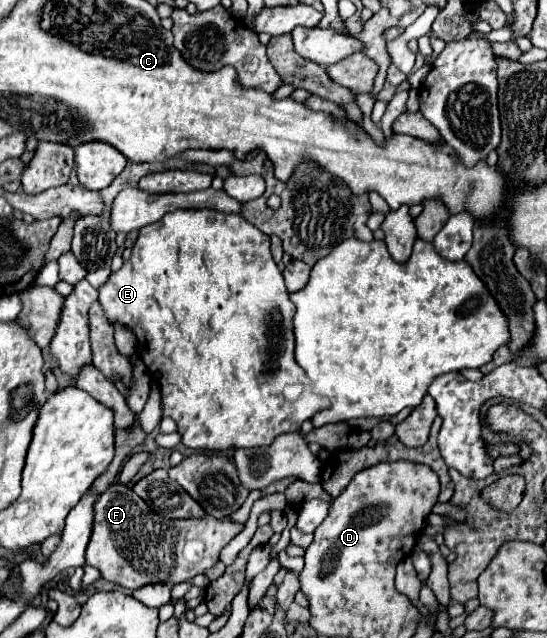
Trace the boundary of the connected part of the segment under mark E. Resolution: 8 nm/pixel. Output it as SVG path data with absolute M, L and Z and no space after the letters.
M187 208L187 210L173 210L171 214L165 214L159 222L153 226L147 226L145 230L139 230L139 236L133 244L129 264L123 264L121 270L111 274L111 268L98 268L88 272L86 279L96 289L99 288L99 302L105 310L105 316L109 322L121 322L129 330L133 330L137 338L137 354L145 362L151 376L159 382L161 398L163 398L163 416L173 418L177 422L177 430L183 436L181 442L193 450L227 450L227 448L253 448L253 446L269 446L279 434L285 432L297 432L301 424L311 418L317 410L323 410L329 406L329 400L325 396L313 394L309 388L305 388L299 398L287 400L283 390L293 384L309 384L305 378L305 372L295 362L295 334L293 334L293 314L295 306L289 300L289 292L285 288L283 276L271 256L269 250L269 236L257 230L253 224L249 224L243 216L229 216L217 210L209 208Z

